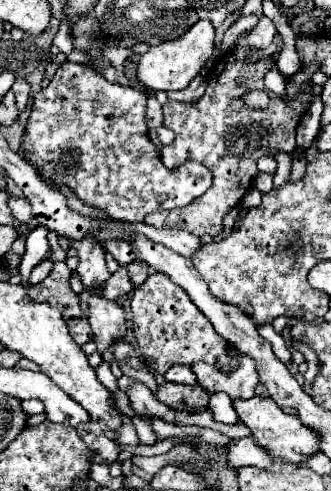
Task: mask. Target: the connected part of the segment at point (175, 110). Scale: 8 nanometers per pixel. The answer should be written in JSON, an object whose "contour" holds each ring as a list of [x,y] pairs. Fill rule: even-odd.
{"contour":[[[236,45],[232,51],[224,53],[210,71],[208,87],[204,97],[194,103],[178,103],[168,101],[162,111],[164,119],[162,125],[172,129],[176,139],[170,145],[163,146],[160,152],[162,163],[168,169],[174,169],[191,159],[208,165],[214,185],[210,191],[206,191],[202,197],[192,201],[192,205],[152,213],[146,217],[146,223],[152,227],[170,227],[170,229],[184,229],[196,235],[210,235],[216,237],[222,231],[222,219],[224,215],[234,209],[244,193],[252,187],[252,181],[258,173],[256,161],[266,155],[274,155],[274,149],[270,147],[272,139],[282,139],[282,151],[292,153],[296,149],[296,127],[302,121],[304,113],[308,111],[310,97],[312,97],[312,85],[304,83],[298,89],[296,97],[280,97],[266,89],[264,75],[270,69],[276,69],[276,61],[272,57],[260,57],[256,61],[250,61],[250,55],[256,51],[256,47],[240,47]],[[246,91],[266,91],[270,97],[268,107],[264,109],[250,109],[244,105],[242,95]]]}

